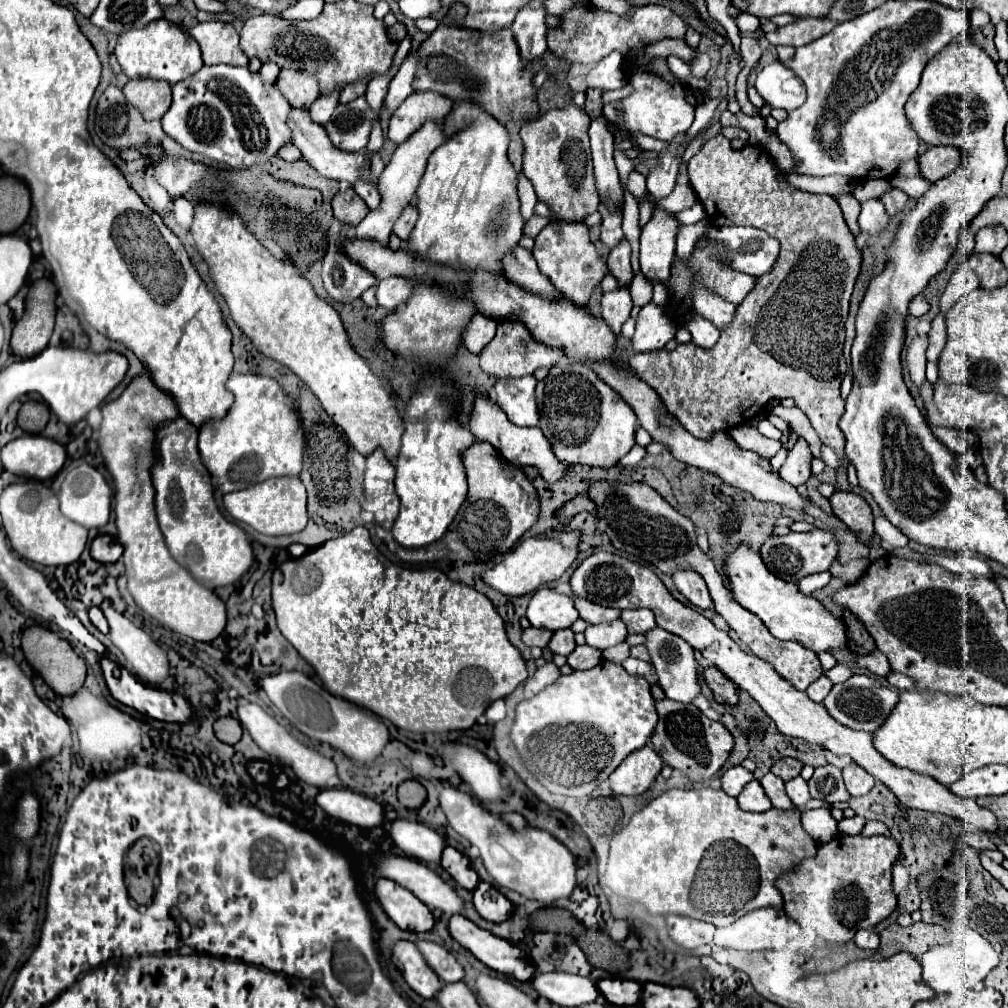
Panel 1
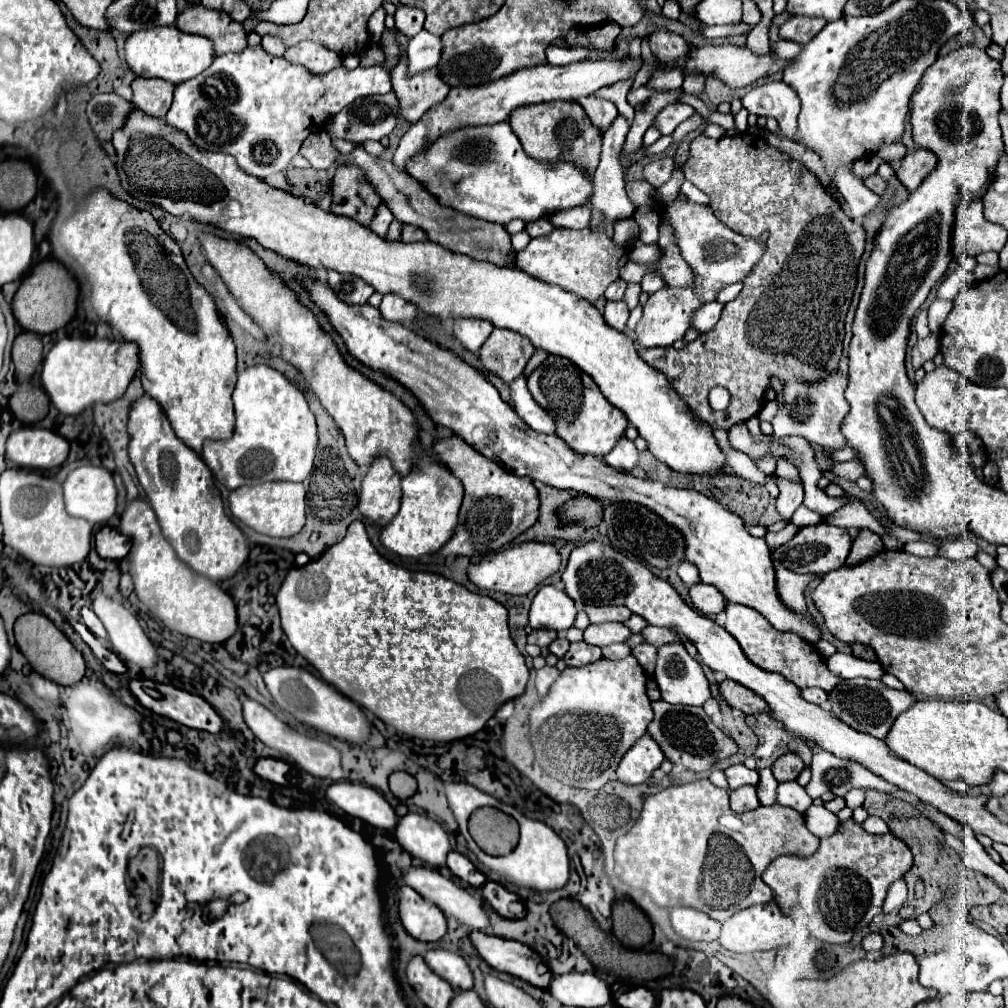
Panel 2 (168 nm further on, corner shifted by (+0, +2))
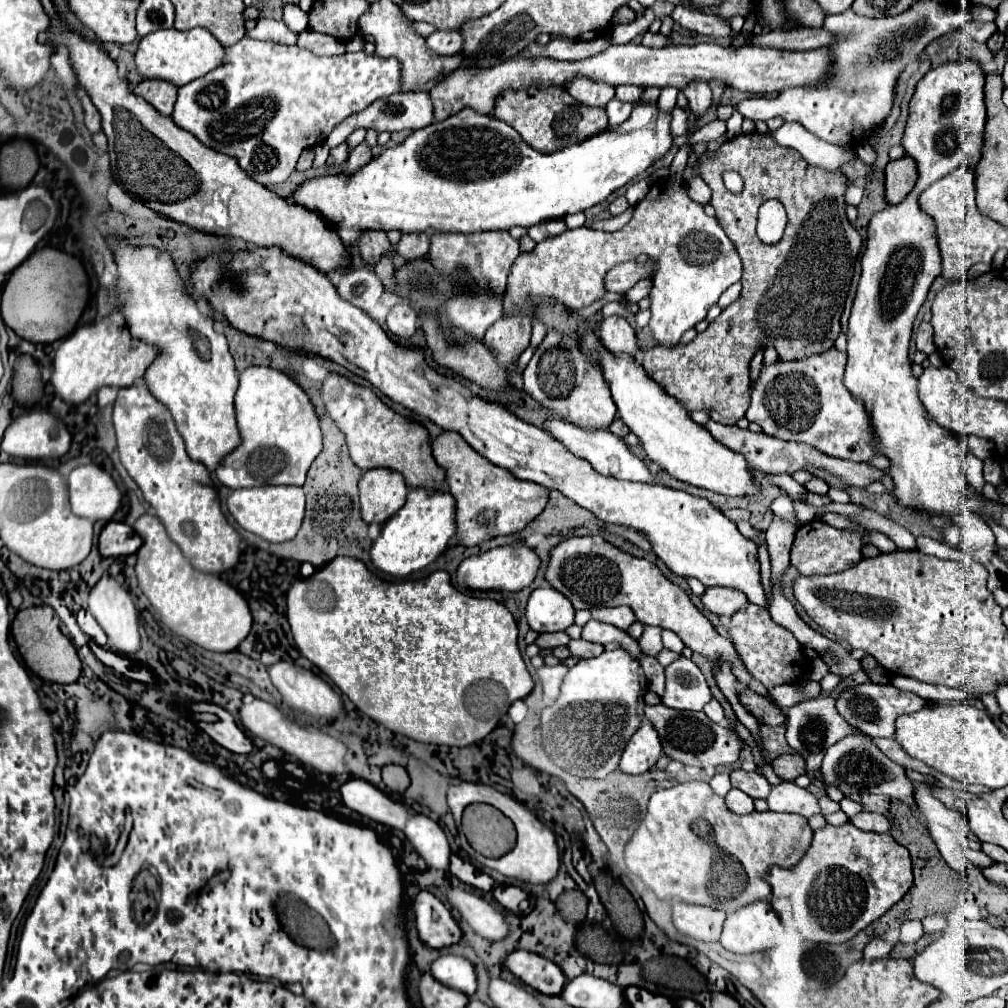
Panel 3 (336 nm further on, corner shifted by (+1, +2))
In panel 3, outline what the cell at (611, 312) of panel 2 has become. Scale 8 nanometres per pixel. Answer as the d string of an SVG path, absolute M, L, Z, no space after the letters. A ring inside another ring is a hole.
M611 315L605 317L603 323L599 325L599 339L603 341L603 345L613 351L613 353L629 353L635 355L637 353L637 345L635 345L635 331L633 327L627 323L625 317L621 315Z

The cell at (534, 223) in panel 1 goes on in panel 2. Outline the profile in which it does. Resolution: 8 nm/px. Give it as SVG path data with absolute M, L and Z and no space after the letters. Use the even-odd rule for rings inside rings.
M538 219L538 221L532 221L526 225L526 231L530 233L530 237L542 237L542 235L548 235L554 231L554 225L548 221L548 219Z

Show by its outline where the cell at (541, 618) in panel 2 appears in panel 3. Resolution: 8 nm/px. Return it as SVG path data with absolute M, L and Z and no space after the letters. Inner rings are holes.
M539 587L527 603L527 623L537 633L566 631L573 625L575 609L571 601L553 587Z

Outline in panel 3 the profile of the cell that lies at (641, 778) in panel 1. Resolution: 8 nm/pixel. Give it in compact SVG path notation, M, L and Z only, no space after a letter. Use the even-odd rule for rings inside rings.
M643 721L639 731L631 737L631 743L627 743L619 769L629 775L641 775L653 769L661 755L663 755L663 749L661 749L657 731L651 727L649 721Z

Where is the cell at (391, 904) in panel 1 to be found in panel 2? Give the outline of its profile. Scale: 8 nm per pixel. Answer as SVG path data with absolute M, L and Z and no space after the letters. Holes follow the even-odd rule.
M412 887L400 889L400 919L406 931L420 941L434 943L446 935L446 917L438 907L432 907Z

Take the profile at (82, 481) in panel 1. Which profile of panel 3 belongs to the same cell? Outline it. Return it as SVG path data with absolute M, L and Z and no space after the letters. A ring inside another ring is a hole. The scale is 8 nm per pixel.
M83 465L71 471L69 495L71 511L91 521L109 521L121 501L111 475L97 465Z

